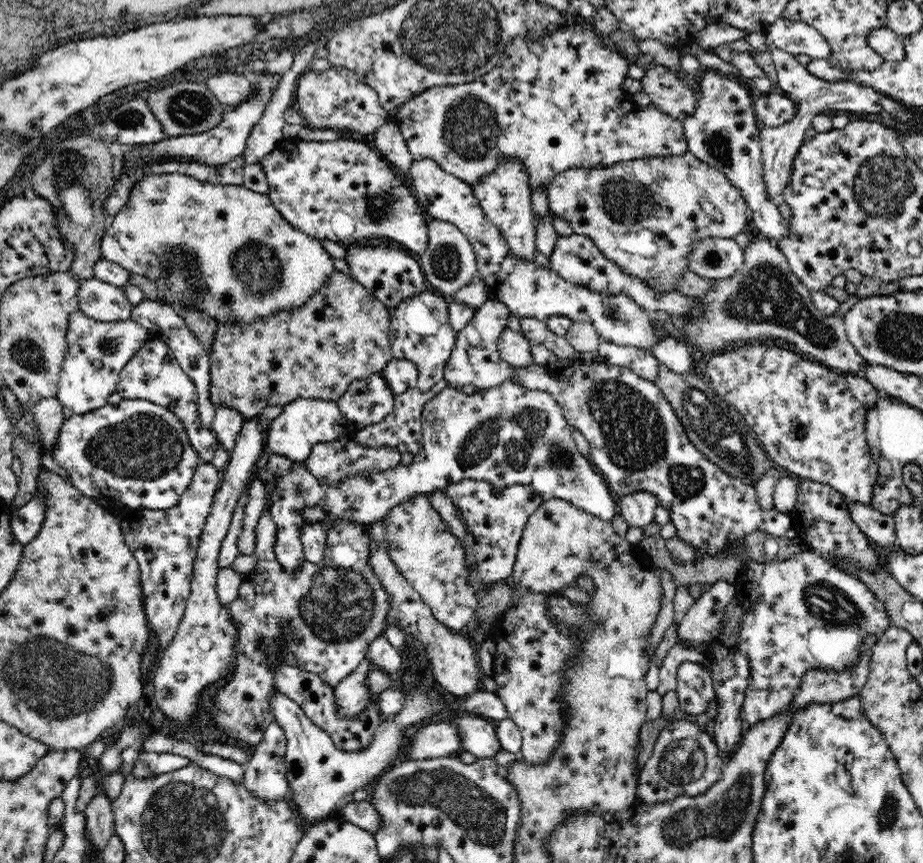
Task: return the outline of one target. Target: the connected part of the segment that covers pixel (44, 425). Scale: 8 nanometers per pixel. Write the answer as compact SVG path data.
M44 398L32 408L32 416L40 424L40 432L44 436L44 450L50 450L56 442L62 422L66 420L62 412L62 402L58 398Z

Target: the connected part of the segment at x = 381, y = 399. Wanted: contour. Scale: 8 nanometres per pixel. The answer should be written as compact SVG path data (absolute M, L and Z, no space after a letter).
M372 374L366 380L352 382L346 394L338 400L338 406L348 422L358 424L360 428L382 422L394 412L394 404L396 394L388 388L382 374Z

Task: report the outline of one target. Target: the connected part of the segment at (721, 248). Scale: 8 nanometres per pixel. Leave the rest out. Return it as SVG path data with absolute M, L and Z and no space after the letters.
M726 238L700 240L692 244L688 264L696 276L710 280L728 280L746 266L744 248L740 248L736 240Z

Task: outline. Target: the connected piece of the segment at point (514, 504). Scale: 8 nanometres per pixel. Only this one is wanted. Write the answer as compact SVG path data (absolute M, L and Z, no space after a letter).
M462 480L460 484L450 484L444 488L444 494L460 510L462 520L468 526L470 536L462 542L462 546L466 552L468 582L476 596L480 588L496 582L510 582L524 526L528 524L528 518L540 508L544 498L526 484L514 484L504 490L496 490L494 484L486 480Z

